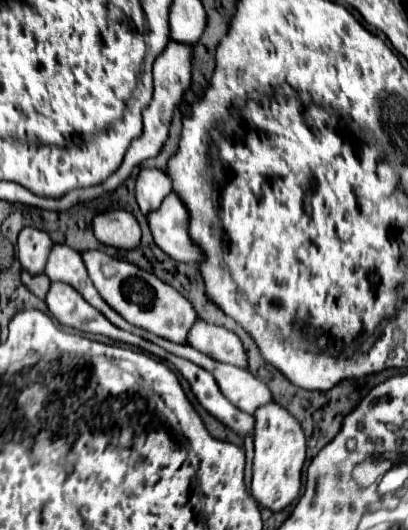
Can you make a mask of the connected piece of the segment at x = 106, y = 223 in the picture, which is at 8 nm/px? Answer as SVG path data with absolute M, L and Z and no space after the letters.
M110 210L94 216L94 236L98 242L114 248L136 248L140 244L140 226L126 210Z

